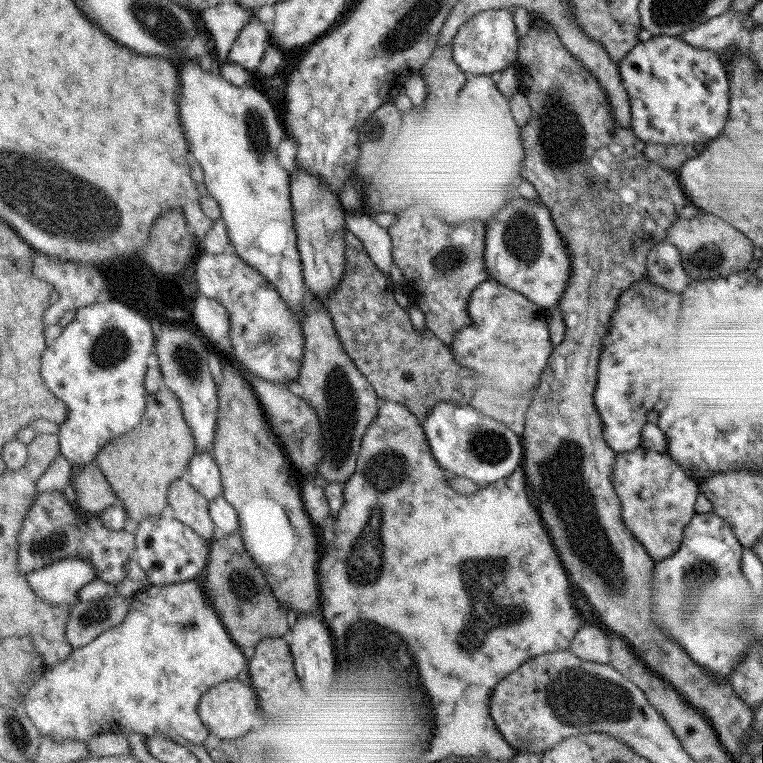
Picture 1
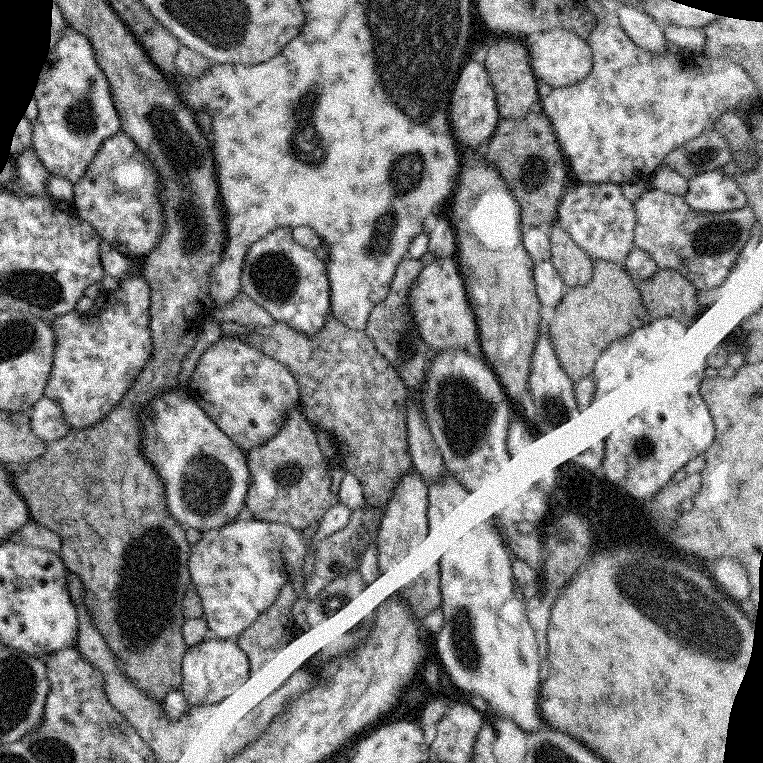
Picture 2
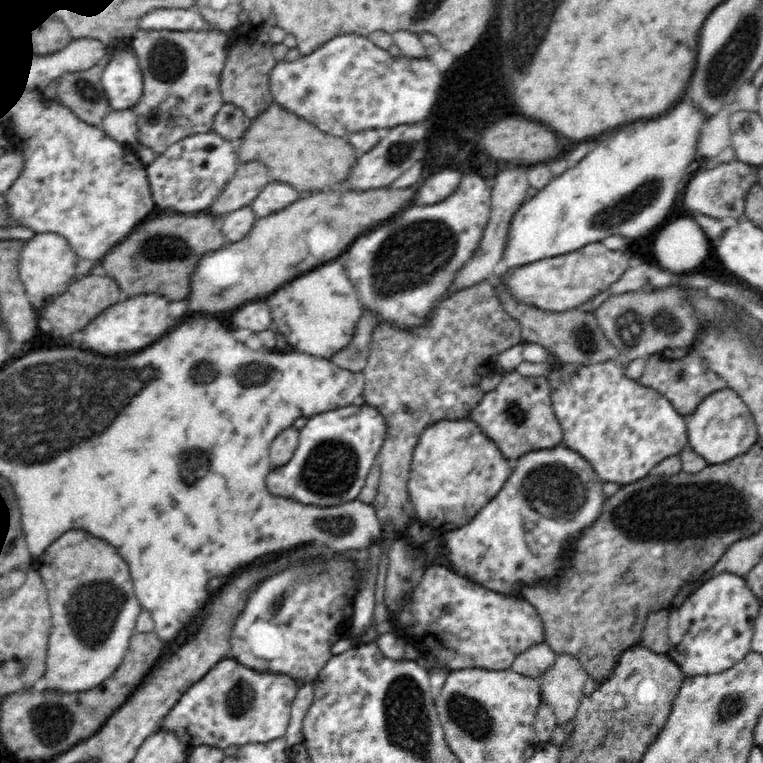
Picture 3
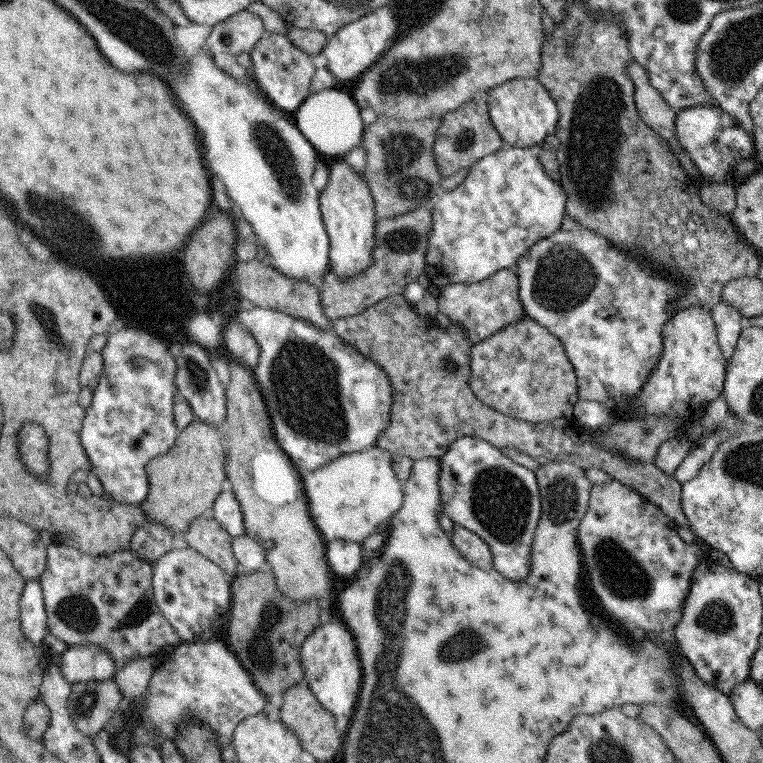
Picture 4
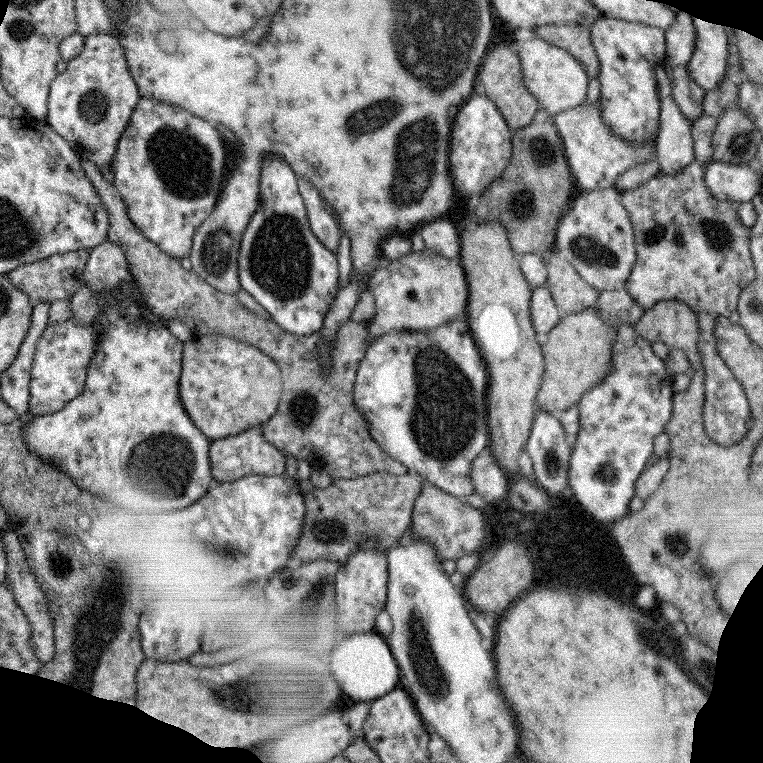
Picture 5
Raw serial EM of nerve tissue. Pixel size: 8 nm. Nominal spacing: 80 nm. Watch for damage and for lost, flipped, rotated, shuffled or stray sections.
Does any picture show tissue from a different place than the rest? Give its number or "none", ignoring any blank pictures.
none

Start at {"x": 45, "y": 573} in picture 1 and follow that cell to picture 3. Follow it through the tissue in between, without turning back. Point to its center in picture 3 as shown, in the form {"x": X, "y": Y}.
{"x": 121, "y": 81}

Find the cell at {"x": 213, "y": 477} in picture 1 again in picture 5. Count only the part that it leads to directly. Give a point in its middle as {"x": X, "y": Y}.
{"x": 543, "y": 312}

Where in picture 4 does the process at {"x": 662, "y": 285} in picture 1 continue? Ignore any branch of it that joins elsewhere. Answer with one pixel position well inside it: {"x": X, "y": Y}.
{"x": 729, "y": 325}

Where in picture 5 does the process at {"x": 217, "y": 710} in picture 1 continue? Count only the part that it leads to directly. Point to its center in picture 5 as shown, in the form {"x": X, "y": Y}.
{"x": 557, "y": 80}

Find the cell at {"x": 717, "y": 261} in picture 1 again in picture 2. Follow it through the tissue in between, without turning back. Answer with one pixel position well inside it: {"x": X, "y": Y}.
{"x": 7, "y": 434}

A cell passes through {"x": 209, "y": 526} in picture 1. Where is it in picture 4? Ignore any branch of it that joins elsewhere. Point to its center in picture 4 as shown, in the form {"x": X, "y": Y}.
{"x": 207, "y": 536}

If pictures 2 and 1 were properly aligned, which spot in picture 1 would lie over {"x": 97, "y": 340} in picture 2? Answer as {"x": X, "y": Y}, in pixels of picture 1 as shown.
{"x": 646, "y": 354}

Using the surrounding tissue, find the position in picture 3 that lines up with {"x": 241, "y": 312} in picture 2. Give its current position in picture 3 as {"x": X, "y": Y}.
{"x": 373, "y": 499}

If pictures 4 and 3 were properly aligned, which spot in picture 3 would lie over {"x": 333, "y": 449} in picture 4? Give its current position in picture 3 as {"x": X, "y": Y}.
{"x": 358, "y": 291}

